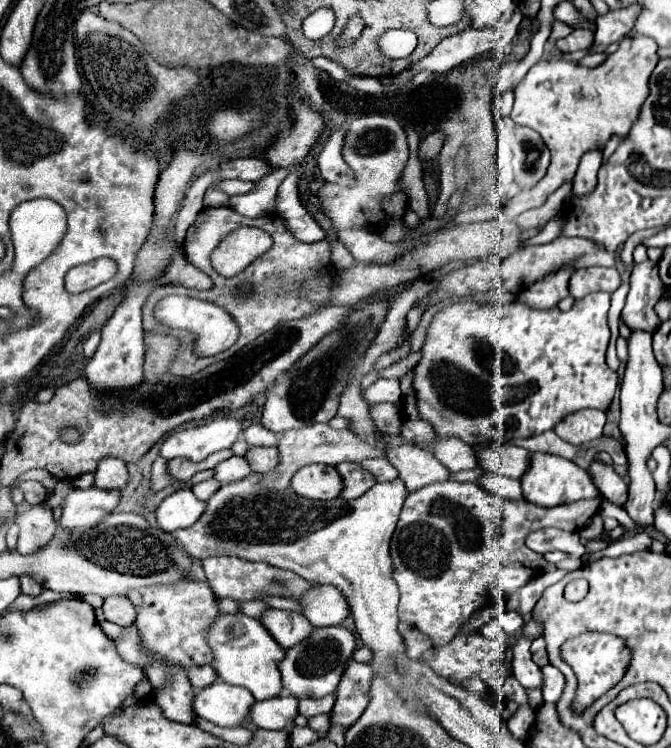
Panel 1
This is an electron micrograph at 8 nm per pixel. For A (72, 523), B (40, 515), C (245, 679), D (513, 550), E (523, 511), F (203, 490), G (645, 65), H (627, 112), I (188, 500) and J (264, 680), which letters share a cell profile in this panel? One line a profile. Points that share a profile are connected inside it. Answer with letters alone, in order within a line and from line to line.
A
B
C J
D E
F
G H
I

